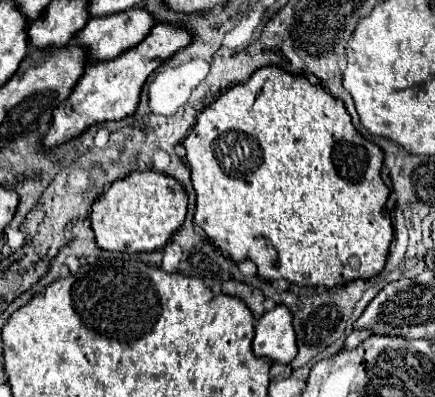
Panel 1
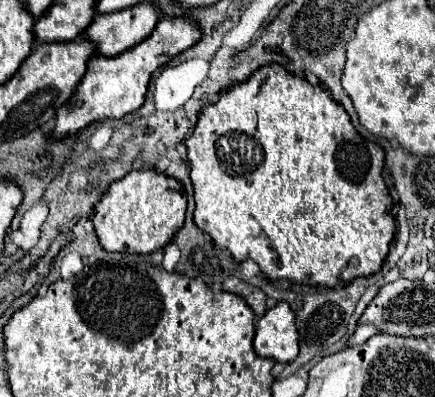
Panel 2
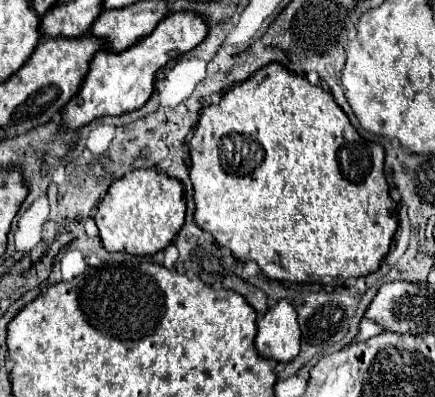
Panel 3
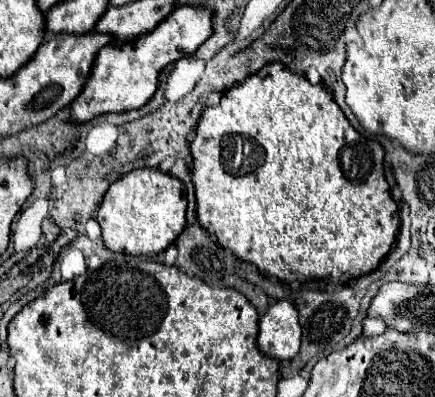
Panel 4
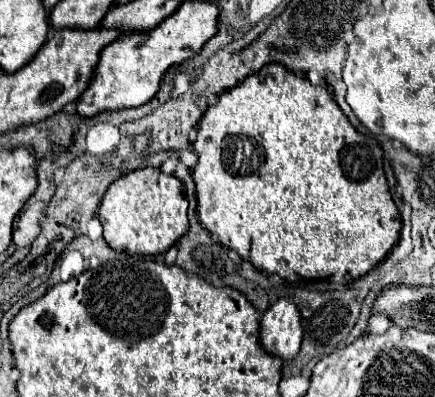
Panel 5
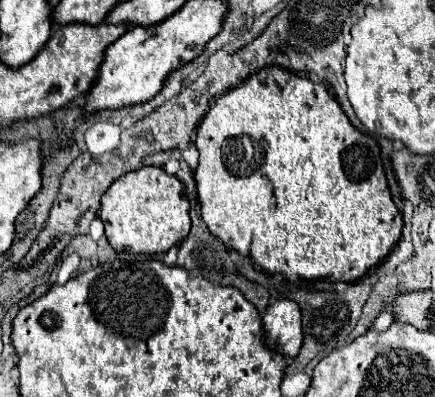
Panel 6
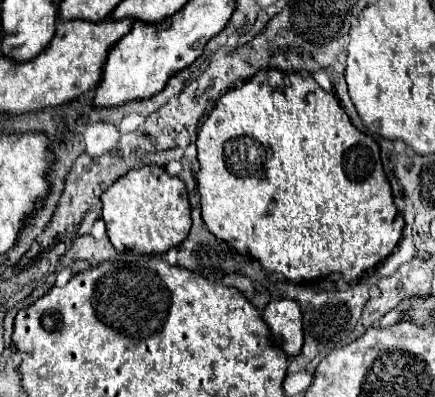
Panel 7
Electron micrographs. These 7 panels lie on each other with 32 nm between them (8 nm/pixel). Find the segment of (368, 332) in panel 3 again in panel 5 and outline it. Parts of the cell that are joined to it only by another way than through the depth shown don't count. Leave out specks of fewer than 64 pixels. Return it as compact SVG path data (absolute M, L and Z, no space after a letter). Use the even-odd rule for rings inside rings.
M376 314L368 324L368 332L374 334L384 334L388 328L390 328L390 318L386 314Z

